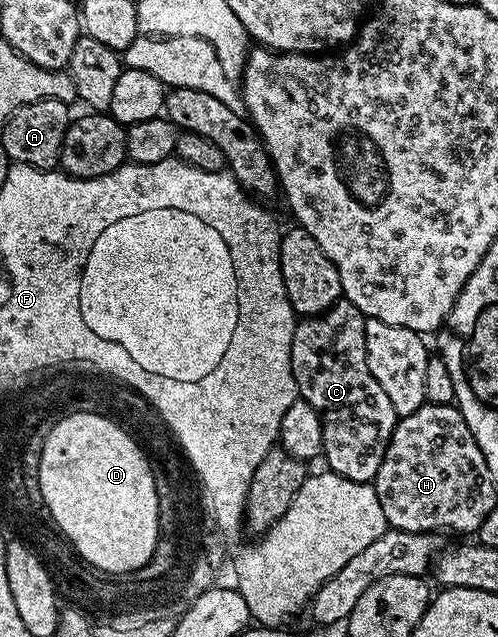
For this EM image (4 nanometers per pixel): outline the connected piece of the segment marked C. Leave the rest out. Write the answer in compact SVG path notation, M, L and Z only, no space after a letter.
M344 296L335 304L331 304L331 308L327 308L322 314L302 317L293 328L293 339L291 340L291 368L293 369L293 379L297 381L297 392L300 401L311 404L311 408L315 408L315 412L321 418L321 427L323 428L323 462L329 465L326 467L328 467L332 473L339 475L341 478L351 480L352 482L372 483L379 472L379 464L383 464L383 456L387 452L387 444L391 440L399 416L395 412L395 408L391 408L391 400L387 400L387 392L383 392L383 388L379 388L375 376L371 376L371 368L367 364L365 319L365 315L359 312L359 308L355 308L355 304L348 302Z

